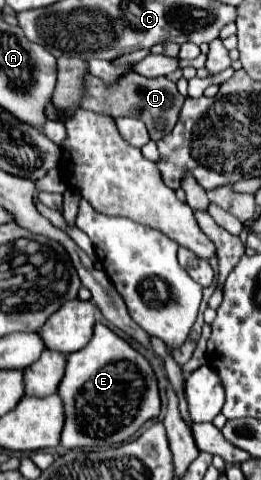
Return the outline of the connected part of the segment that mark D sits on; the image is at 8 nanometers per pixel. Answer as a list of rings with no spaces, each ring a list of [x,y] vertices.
[[[136,72],[126,74],[120,78],[120,82],[116,86],[106,86],[102,84],[102,80],[88,76],[88,86],[86,86],[86,94],[82,100],[82,106],[86,110],[94,110],[94,112],[108,112],[114,118],[120,116],[132,116],[138,118],[146,124],[148,134],[154,142],[158,142],[160,138],[164,138],[168,132],[172,132],[172,128],[176,126],[176,120],[180,116],[180,108],[184,104],[184,96],[176,90],[176,84],[170,82],[168,78],[160,76],[160,78],[144,78]]]

